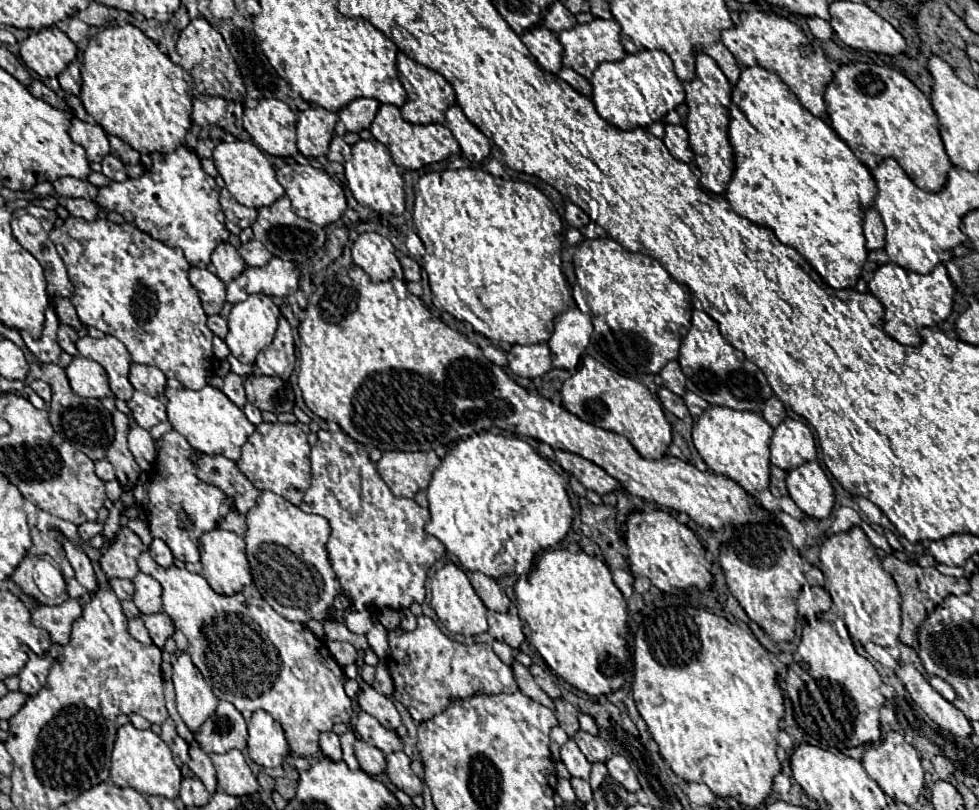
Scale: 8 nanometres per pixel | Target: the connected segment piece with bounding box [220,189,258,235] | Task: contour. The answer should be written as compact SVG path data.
M220 189L220 205L222 205L222 211L224 211L224 215L226 215L226 227L228 227L230 233L240 235L242 229L254 225L256 215L258 215L256 209L250 209L250 207L240 205L240 203L228 193L228 189Z

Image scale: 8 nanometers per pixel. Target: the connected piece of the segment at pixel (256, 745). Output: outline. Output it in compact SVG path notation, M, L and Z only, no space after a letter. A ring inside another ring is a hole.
M256 711L250 719L248 755L260 767L280 767L288 755L284 729L266 711Z

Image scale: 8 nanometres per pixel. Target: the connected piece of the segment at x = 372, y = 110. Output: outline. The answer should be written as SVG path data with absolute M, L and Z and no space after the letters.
M354 99L352 103L348 103L346 107L342 107L338 111L340 117L340 131L352 131L352 133L360 133L362 129L368 129L378 113L380 103L376 99Z

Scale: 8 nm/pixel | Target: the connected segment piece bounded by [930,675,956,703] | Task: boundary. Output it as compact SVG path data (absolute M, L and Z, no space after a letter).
M930 677L930 685L946 699L946 701L950 701L950 703L954 703L956 701L956 691L952 689L952 685L948 685L948 681L944 681L942 677Z

